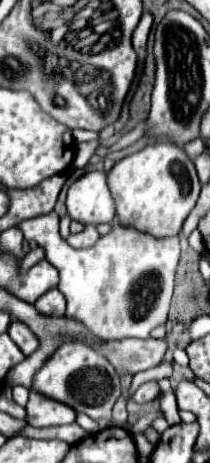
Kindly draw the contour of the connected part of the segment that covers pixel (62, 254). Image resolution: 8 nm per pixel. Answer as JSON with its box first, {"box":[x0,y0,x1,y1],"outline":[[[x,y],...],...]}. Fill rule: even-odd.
{"box":[21,210,179,340],"outline":[[[51,210],[45,216],[37,216],[29,222],[21,222],[21,230],[25,234],[27,242],[37,242],[43,250],[45,250],[45,258],[57,268],[59,272],[59,290],[63,292],[65,300],[67,300],[67,312],[65,316],[71,320],[79,320],[91,334],[95,334],[101,340],[121,340],[121,338],[149,338],[151,330],[157,326],[163,326],[167,322],[169,316],[169,306],[171,306],[171,296],[173,296],[173,288],[175,288],[175,270],[179,264],[179,236],[169,236],[169,238],[155,238],[147,232],[141,232],[133,226],[121,226],[119,222],[111,222],[111,232],[101,236],[95,246],[91,246],[89,250],[73,250],[59,232],[60,218],[55,210]],[[155,272],[155,284],[153,288],[159,288],[157,300],[153,304],[153,310],[147,312],[145,318],[135,318],[135,302],[131,298],[131,290],[133,284],[143,278],[145,274]]]}

